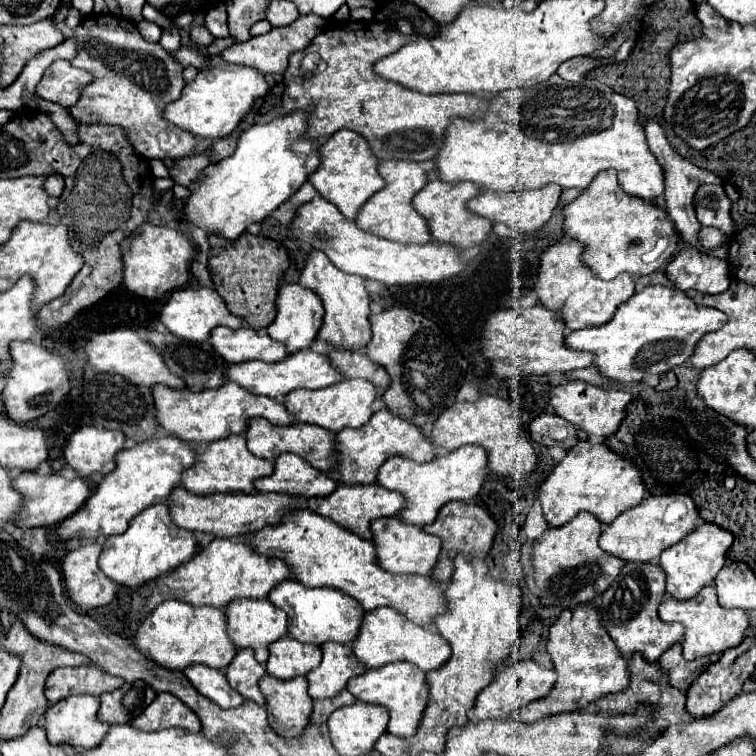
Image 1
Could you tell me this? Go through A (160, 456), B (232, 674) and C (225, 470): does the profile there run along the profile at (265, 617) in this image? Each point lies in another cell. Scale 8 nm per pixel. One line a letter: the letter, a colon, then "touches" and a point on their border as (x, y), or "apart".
A: apart
B: touches (253, 654)
C: apart

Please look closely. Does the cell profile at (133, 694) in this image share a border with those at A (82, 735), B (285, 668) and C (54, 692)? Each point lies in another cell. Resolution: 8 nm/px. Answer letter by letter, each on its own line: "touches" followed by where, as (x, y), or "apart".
A: touches (97, 712)
B: apart
C: touches (111, 690)

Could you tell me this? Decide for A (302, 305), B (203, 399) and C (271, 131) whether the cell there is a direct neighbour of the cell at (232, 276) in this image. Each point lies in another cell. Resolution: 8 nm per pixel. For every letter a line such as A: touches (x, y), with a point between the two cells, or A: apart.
A: touches (275, 306)
B: apart
C: touches (225, 238)

